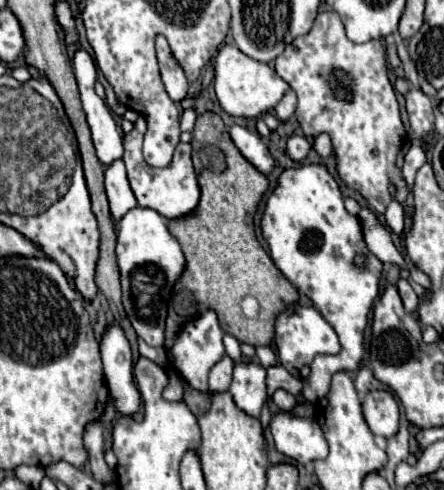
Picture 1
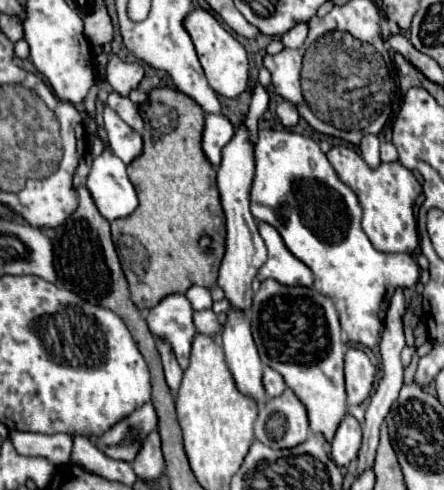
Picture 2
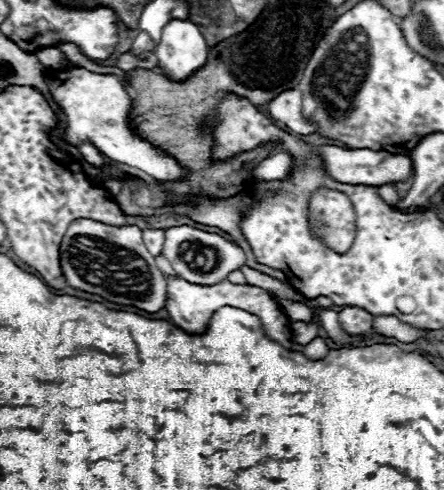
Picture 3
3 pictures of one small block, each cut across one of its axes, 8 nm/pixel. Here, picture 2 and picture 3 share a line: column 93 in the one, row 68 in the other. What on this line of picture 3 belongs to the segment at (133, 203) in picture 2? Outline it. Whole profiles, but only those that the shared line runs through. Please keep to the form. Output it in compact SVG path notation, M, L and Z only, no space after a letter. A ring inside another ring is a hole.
M172 18L162 30L154 54L164 68L162 74L186 78L206 62L208 46L192 20Z

